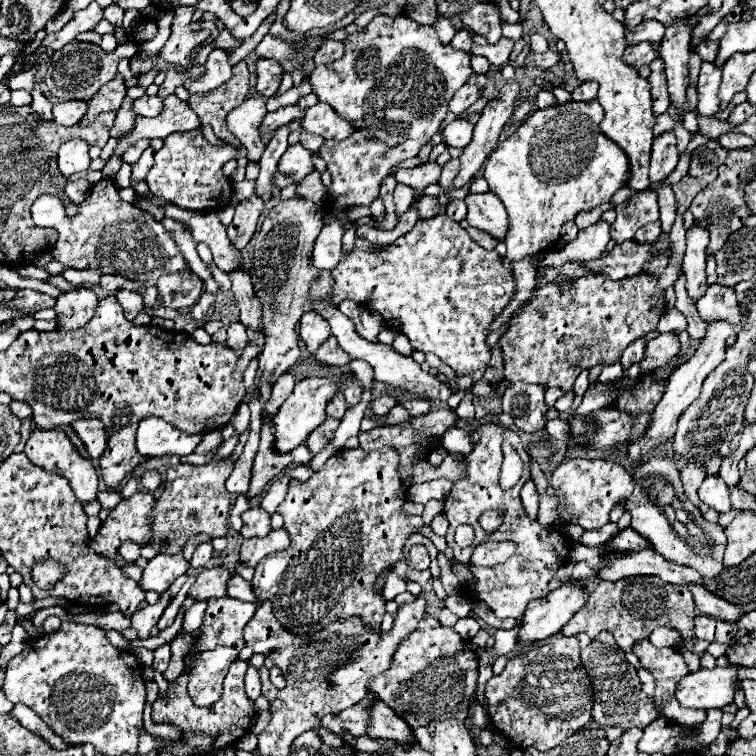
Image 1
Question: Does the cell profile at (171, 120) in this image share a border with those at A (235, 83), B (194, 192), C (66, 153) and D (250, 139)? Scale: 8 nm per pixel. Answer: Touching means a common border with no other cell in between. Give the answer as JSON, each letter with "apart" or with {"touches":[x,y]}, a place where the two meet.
{"A":{"touches":[194,112]},"B":{"touches":[181,131]},"C":"apart","D":"apart"}

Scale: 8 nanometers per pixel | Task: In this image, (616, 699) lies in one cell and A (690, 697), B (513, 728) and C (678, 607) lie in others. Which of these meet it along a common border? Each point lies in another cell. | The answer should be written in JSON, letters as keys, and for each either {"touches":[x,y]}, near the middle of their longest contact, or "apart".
{"A":"apart","B":{"touches":[590,682]},"C":{"touches":[614,639]}}

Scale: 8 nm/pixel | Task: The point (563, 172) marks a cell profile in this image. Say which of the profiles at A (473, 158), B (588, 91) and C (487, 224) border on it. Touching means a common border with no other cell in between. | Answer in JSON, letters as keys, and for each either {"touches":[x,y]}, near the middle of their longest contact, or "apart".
{"A":{"touches":[493,150]},"B":{"touches":[582,101]},"C":{"touches":[504,208]}}

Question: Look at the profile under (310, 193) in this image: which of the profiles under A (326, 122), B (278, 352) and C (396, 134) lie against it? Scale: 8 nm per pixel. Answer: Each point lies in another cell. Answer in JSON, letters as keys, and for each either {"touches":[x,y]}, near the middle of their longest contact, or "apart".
{"A":"apart","B":{"touches":[309,200]},"C":{"touches":[325,196]}}

